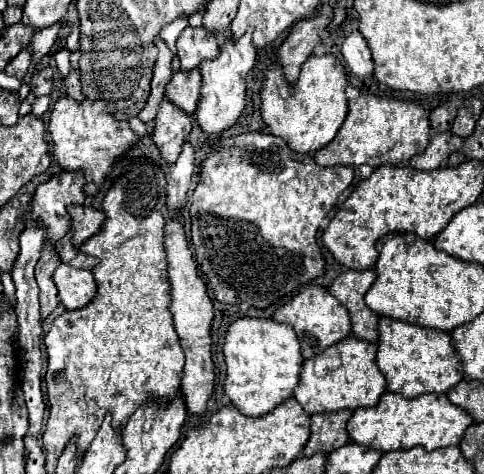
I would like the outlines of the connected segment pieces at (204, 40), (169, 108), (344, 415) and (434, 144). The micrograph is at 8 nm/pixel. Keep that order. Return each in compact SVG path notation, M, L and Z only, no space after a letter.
M185 28L177 40L177 56L183 72L191 72L203 60L213 60L219 56L217 38L205 28Z
M163 100L159 108L159 116L155 118L155 130L153 130L153 142L157 144L163 162L167 166L173 166L181 154L181 146L187 140L191 132L191 118L185 112L179 112L173 104L167 104Z
M339 410L339 412L325 412L325 414L313 414L311 416L311 438L307 442L307 448L303 450L303 456L313 456L317 452L333 452L345 444L351 442L345 424L353 416L351 410Z
M445 132L445 134L435 134L431 138L431 144L427 146L427 150L419 156L413 156L413 160L409 162L413 168L417 170L435 170L435 168L441 168L449 154L457 152L459 148L463 146L463 138L451 134L451 132Z

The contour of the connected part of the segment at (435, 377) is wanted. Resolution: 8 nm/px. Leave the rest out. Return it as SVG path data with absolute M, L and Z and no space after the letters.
M395 318L379 320L377 366L381 368L387 380L387 390L397 392L405 398L415 398L427 392L445 394L463 380L461 358L455 352L449 332L431 330L431 328L401 322Z

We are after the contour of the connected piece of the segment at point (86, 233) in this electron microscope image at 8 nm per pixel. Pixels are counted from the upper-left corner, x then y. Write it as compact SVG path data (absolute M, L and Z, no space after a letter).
M71 204L71 208L67 208L73 220L73 244L77 248L81 248L81 244L85 240L89 240L91 236L95 236L105 222L105 214L101 210L95 210L91 206L81 206L81 204Z

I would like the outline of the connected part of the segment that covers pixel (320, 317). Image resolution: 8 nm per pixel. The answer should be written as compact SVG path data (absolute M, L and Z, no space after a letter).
M307 286L305 290L301 290L291 302L287 302L275 312L273 320L291 324L295 328L297 338L301 342L303 358L315 358L321 352L325 352L325 348L329 348L331 344L337 344L347 336L351 336L351 318L347 308L339 304L339 300L333 298L329 290L321 286Z

